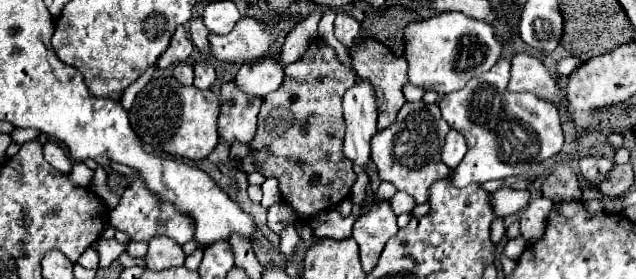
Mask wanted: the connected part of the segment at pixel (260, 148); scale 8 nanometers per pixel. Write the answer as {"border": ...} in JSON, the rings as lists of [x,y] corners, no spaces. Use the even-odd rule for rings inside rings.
{"border":[[[322,39],[310,43],[306,53],[292,65],[284,69],[284,81],[278,91],[266,95],[258,115],[258,131],[252,143],[236,145],[230,149],[230,163],[244,171],[252,173],[258,171],[264,177],[276,177],[282,201],[286,201],[292,211],[296,213],[296,223],[310,221],[316,213],[336,207],[344,199],[350,197],[352,185],[356,183],[356,175],[352,171],[352,161],[348,161],[342,153],[344,141],[344,117],[342,117],[342,95],[348,87],[356,83],[356,73],[346,69],[340,61],[336,51],[326,45]]]}

